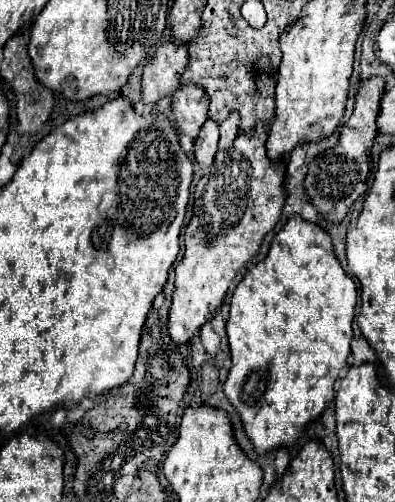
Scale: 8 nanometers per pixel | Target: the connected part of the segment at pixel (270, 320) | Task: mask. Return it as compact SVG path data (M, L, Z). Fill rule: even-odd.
M298 214L274 236L268 256L250 268L236 286L226 322L232 368L224 382L224 392L238 410L244 430L258 454L294 444L302 436L306 422L322 416L326 406L334 400L334 384L346 366L354 338L352 318L356 300L356 282L348 278L340 266L330 236L318 224Z

